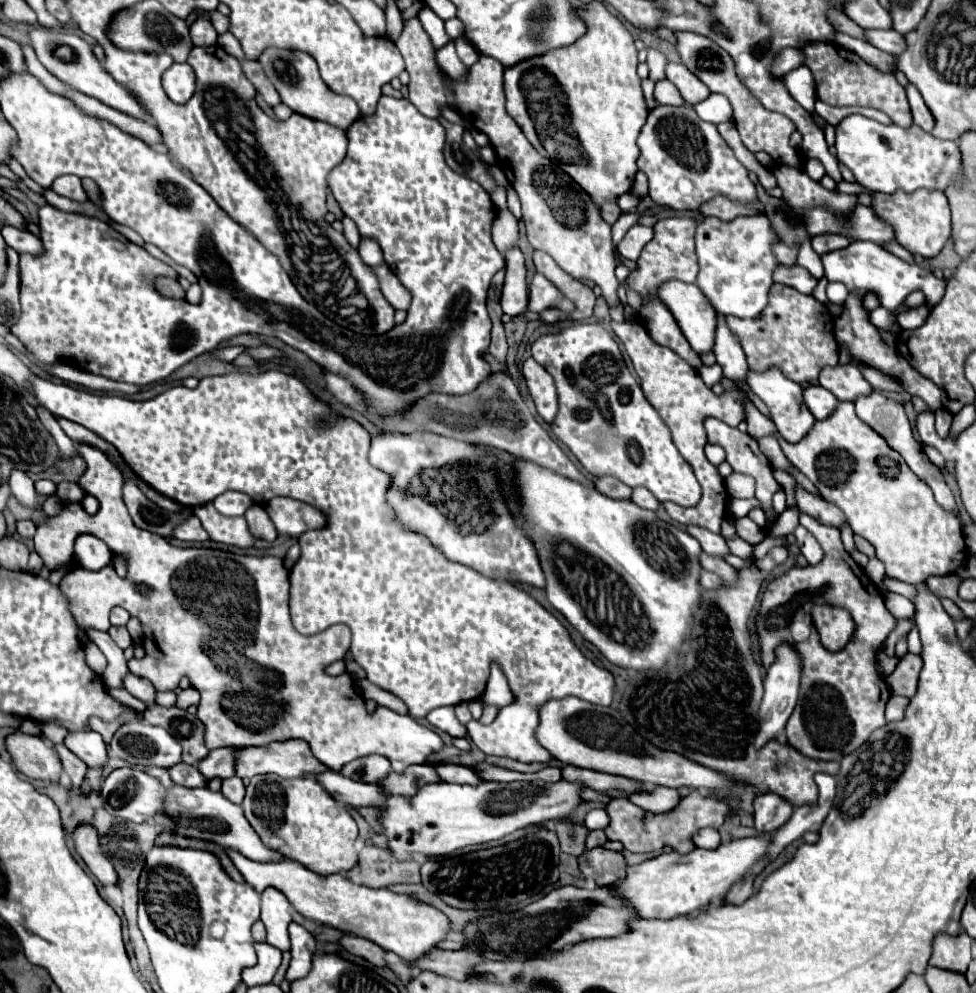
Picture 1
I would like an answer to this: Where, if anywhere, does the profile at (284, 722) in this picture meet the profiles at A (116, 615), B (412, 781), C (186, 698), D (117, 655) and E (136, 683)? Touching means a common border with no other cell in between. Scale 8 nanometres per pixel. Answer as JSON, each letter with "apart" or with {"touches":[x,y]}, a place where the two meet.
{"A":{"touches":[120,607]},"B":{"touches":[408,767]},"C":{"touches":[198,692]},"D":{"touches":[96,628]},"E":{"touches":[147,679]}}

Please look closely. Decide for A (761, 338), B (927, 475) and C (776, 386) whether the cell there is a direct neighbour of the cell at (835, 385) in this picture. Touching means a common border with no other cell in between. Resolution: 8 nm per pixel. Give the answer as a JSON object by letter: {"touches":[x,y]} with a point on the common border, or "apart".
{"A":{"touches":[824,367]},"B":{"touches":[864,395]},"C":"apart"}

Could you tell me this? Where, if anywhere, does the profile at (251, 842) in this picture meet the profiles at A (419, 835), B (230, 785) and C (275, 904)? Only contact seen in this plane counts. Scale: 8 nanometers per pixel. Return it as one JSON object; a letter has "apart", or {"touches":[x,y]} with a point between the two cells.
{"A":"apart","B":{"touches":[229,799]},"C":"apart"}

